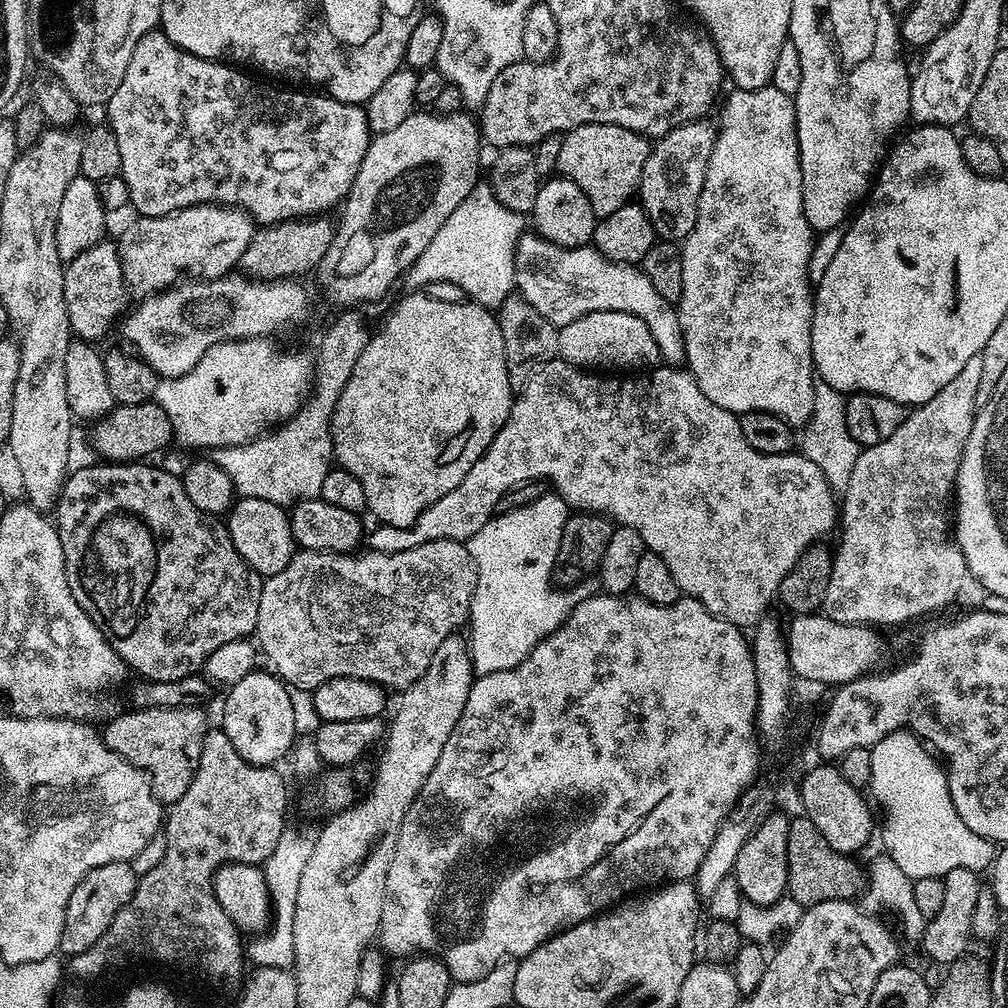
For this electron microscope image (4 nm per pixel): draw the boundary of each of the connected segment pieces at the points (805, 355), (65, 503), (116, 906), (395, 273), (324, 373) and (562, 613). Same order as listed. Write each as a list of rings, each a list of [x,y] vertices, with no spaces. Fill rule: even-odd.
[[[771,86],[746,90],[736,88],[728,97],[725,95],[724,109],[718,119],[716,141],[706,166],[706,182],[702,182],[702,194],[698,198],[698,218],[694,230],[682,242],[682,298],[678,305],[682,338],[684,339],[684,358],[687,371],[698,382],[702,394],[722,406],[722,410],[734,413],[769,412],[782,418],[793,430],[803,429],[811,416],[814,405],[814,382],[817,375],[812,366],[812,301],[814,288],[808,279],[810,254],[814,233],[810,222],[804,217],[802,206],[802,166],[798,158],[798,134],[796,133],[796,102],[793,97],[782,94],[782,90]]]
[[[95,462],[86,469],[78,469],[69,475],[64,481],[64,489],[60,492],[60,498],[54,505],[54,523],[58,534],[62,538],[62,550],[64,551],[64,565],[66,574],[70,577],[68,585],[73,598],[86,610],[86,614],[102,630],[102,634],[110,642],[110,646],[137,677],[154,682],[178,682],[187,676],[197,675],[203,669],[206,658],[218,650],[218,646],[226,646],[226,642],[243,640],[251,637],[256,631],[258,622],[258,602],[262,598],[262,586],[264,580],[253,570],[234,550],[234,542],[230,542],[227,523],[221,522],[215,516],[207,516],[194,502],[186,498],[184,481],[179,475],[167,472],[164,468],[151,468],[148,462]],[[156,534],[162,536],[162,546],[156,552],[156,566],[154,566],[154,554],[152,554],[152,574],[148,584],[144,584],[144,554],[148,554],[148,536]]]
[[[129,861],[106,862],[106,866],[98,866],[74,886],[74,894],[70,894],[70,903],[66,906],[66,922],[62,926],[62,938],[59,951],[65,952],[68,958],[82,954],[110,930],[110,924],[120,910],[128,902],[136,889],[138,877]]]
[[[413,110],[406,118],[406,122],[401,122],[395,130],[386,130],[373,135],[372,142],[368,145],[366,154],[360,163],[358,174],[354,178],[354,186],[348,191],[348,195],[343,201],[344,213],[341,214],[340,220],[338,219],[336,224],[336,233],[330,242],[330,250],[326,250],[318,269],[320,284],[328,291],[328,296],[334,303],[344,304],[340,306],[364,306],[360,304],[386,295],[395,284],[398,284],[408,267],[418,258],[418,254],[422,254],[422,250],[426,250],[426,246],[430,246],[430,241],[434,238],[434,234],[438,234],[442,222],[446,222],[446,218],[450,218],[450,214],[454,214],[454,210],[458,210],[458,202],[462,202],[462,198],[466,198],[466,194],[470,194],[470,190],[474,190],[474,186],[481,179],[480,148],[482,149],[482,137],[479,123],[473,117],[471,120],[467,115],[471,116],[464,110],[443,114],[435,110]]]
[[[363,311],[341,312],[344,313],[325,330],[320,345],[314,351],[314,379],[300,411],[285,424],[265,431],[255,440],[245,440],[238,446],[211,449],[210,459],[226,472],[237,497],[266,498],[266,502],[281,506],[319,497],[322,482],[334,467],[332,415],[370,335],[370,327],[360,313]]]
[[[547,494],[528,505],[512,509],[508,513],[493,515],[467,540],[470,558],[476,567],[476,589],[472,605],[468,611],[472,629],[466,632],[468,654],[472,658],[472,671],[477,677],[488,676],[492,672],[510,670],[522,663],[529,654],[551,632],[556,632],[568,620],[576,605],[584,599],[583,587],[557,586],[554,583],[556,555],[562,542],[562,530],[566,526],[570,509],[568,503],[558,495]]]

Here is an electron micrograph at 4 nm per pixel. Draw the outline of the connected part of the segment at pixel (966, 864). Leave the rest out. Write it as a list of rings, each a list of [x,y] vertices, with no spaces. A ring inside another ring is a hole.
[[[901,730],[882,737],[870,749],[870,778],[866,785],[872,791],[871,799],[884,807],[884,848],[883,851],[912,881],[922,878],[944,877],[950,870],[965,868],[980,874],[991,869],[993,857],[998,848],[992,841],[974,834],[966,822],[958,818],[954,802],[948,793],[948,777],[945,769],[931,751],[913,732]]]

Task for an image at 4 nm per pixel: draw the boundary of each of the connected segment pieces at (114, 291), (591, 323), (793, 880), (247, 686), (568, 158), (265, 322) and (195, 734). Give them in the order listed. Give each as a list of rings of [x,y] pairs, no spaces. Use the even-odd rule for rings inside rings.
[[[111,239],[82,250],[78,258],[67,261],[64,269],[64,297],[66,314],[70,318],[73,337],[97,342],[112,328],[116,319],[125,315],[124,303],[130,300],[128,287],[124,284],[120,250]],[[120,316],[120,317],[119,317]]]
[[[595,312],[586,314],[559,329],[559,359],[585,370],[615,370],[624,374],[629,370],[651,370],[661,363],[658,342],[650,334],[650,326],[642,318],[625,312]]]
[[[803,814],[794,815],[788,821],[788,837],[786,838],[786,862],[788,863],[788,890],[787,895],[794,902],[805,906],[817,904],[818,902],[826,902],[827,900],[851,900],[855,901],[858,896],[858,884],[856,888],[856,864],[851,855],[843,852],[836,852],[826,842],[826,838],[822,838],[822,834],[818,834],[818,830],[814,826],[814,822],[810,822],[810,818]]]
[[[257,670],[246,674],[246,678],[242,678],[242,682],[231,685],[227,689],[228,697],[224,700],[224,721],[222,727],[226,738],[230,738],[234,750],[238,750],[238,754],[242,754],[242,758],[246,758],[246,762],[251,764],[262,764],[265,766],[275,765],[275,760],[280,760],[291,753],[297,739],[296,733],[296,708],[292,705],[293,693],[290,691],[289,685],[285,684],[279,676],[271,671]]]
[[[587,124],[563,133],[563,138],[562,151],[558,153],[556,172],[563,179],[574,182],[574,186],[578,186],[578,190],[582,190],[586,198],[590,198],[590,206],[596,217],[603,218],[614,214],[614,210],[629,203],[639,193],[642,170],[646,166],[646,158],[650,151],[649,137],[640,136],[634,130],[626,130],[622,126]]]
[[[229,274],[218,280],[189,279],[163,292],[139,301],[136,309],[127,313],[124,336],[133,344],[135,355],[147,362],[157,377],[171,378],[186,374],[215,344],[227,340],[258,340],[271,337],[291,324],[300,324],[308,316],[308,292],[299,279],[253,280],[243,274]]]
[[[185,706],[183,708],[136,708],[132,712],[124,712],[121,716],[113,715],[105,728],[102,728],[104,745],[114,750],[119,756],[125,756],[131,764],[141,768],[152,780],[152,789],[161,805],[171,806],[190,790],[190,782],[198,770],[198,758],[202,754],[202,742],[206,738],[210,721],[204,717],[200,706]]]

